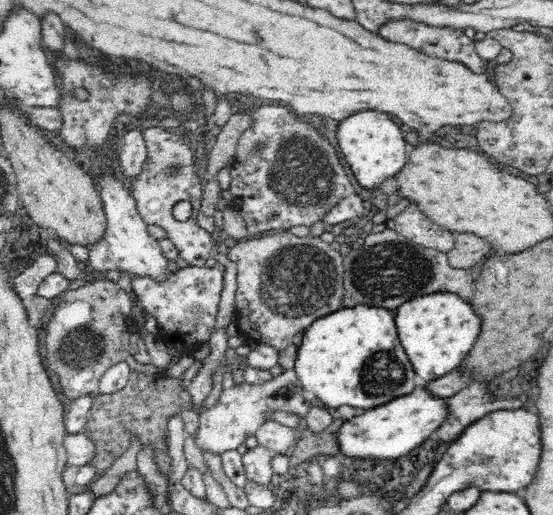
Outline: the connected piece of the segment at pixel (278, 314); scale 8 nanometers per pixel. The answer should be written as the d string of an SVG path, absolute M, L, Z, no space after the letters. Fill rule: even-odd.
M284 231L231 243L226 256L237 264L235 322L245 337L271 345L280 352L312 322L342 308L344 271L323 270L323 264L315 264L323 262L323 258L331 262L331 254L337 258L341 254L329 244L323 244L323 252L319 252L321 248L311 248L309 240L310 234L297 237ZM299 266L303 266L303 270L297 270Z

